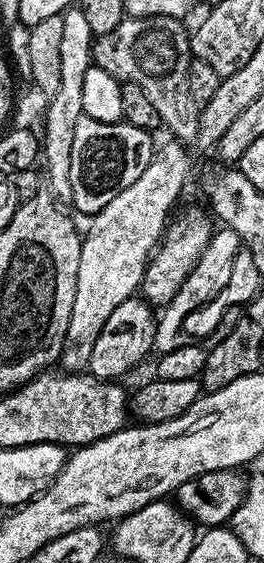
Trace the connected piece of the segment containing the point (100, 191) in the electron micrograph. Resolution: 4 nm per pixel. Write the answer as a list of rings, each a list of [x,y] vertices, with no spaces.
[[[84,116],[77,119],[77,131],[73,131],[73,163],[69,170],[69,183],[73,187],[70,204],[87,215],[97,214],[108,206],[150,165],[153,158],[151,137],[148,130],[133,127],[124,120],[101,123]]]

